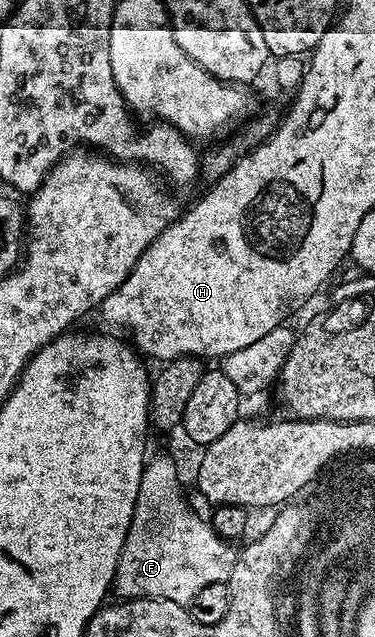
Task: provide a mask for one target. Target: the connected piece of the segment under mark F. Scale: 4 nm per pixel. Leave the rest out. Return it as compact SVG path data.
M156 455L144 464L142 481L138 489L138 501L132 514L132 524L122 545L120 560L116 566L114 591L121 600L165 599L185 605L192 603L194 597L206 585L227 583L238 558L238 551L229 540L220 535L207 518L199 519L192 512L190 504L184 500L184 487L180 484L180 471L168 455Z

